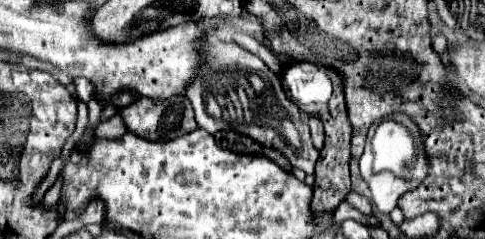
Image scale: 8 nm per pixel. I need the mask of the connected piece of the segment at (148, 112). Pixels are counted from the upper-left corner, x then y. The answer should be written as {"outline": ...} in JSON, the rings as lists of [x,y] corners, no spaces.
{"outline":[[[179,95],[167,99],[167,103],[137,97],[137,101],[123,107],[119,115],[131,133],[147,141],[171,141],[197,129],[189,99]]]}

